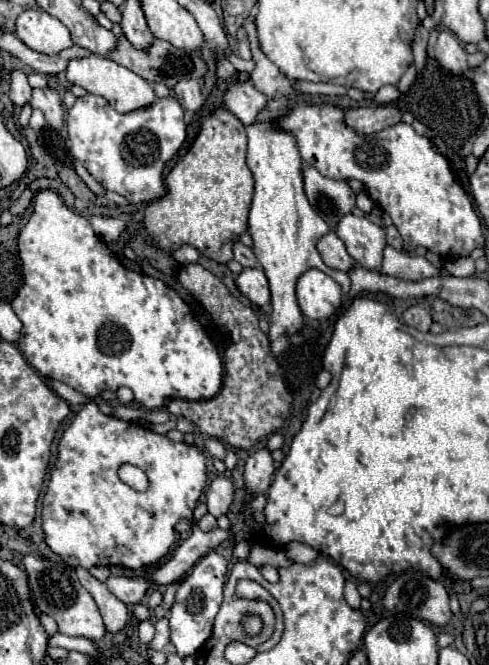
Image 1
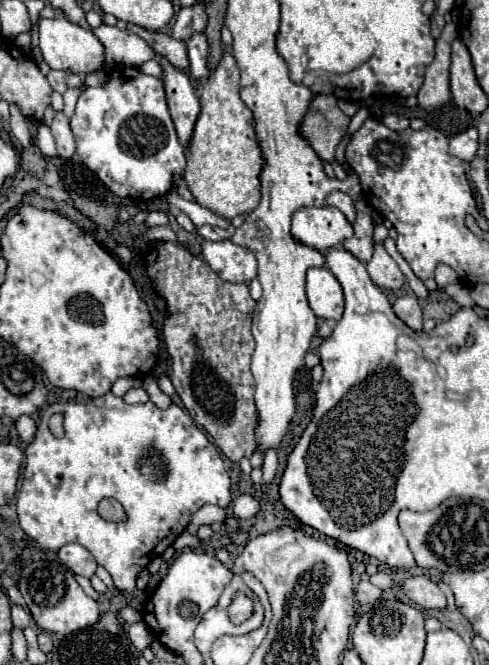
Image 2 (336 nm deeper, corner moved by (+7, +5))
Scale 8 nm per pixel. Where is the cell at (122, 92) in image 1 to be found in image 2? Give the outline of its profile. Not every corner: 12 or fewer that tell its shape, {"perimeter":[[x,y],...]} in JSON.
{"perimeter":[[65,17],[39,19],[51,69],[83,77],[101,69],[103,45]]}

